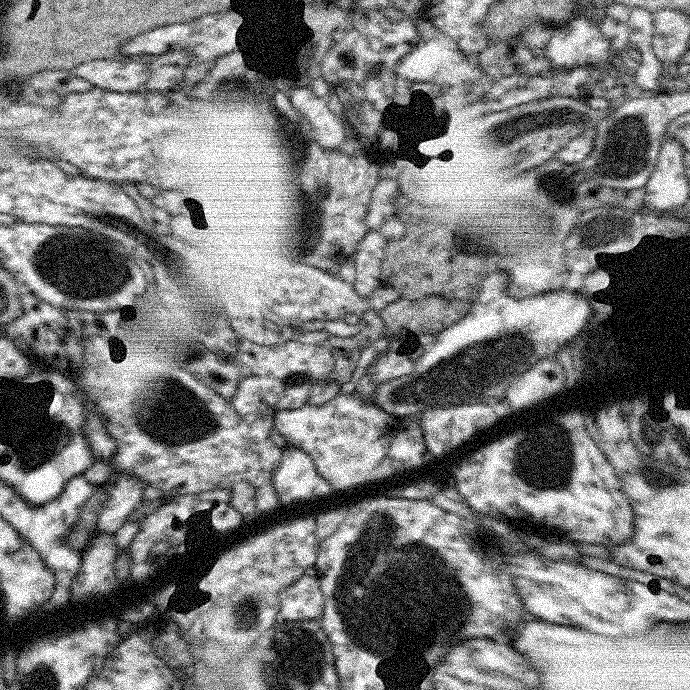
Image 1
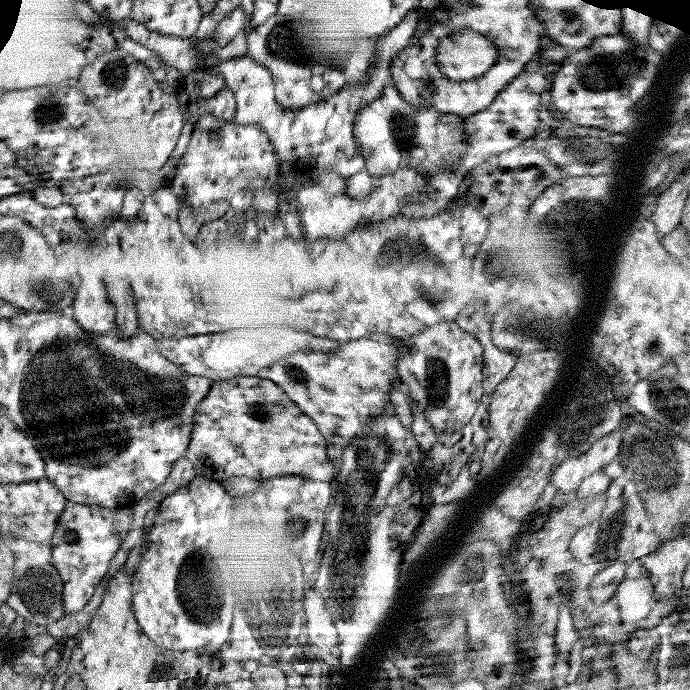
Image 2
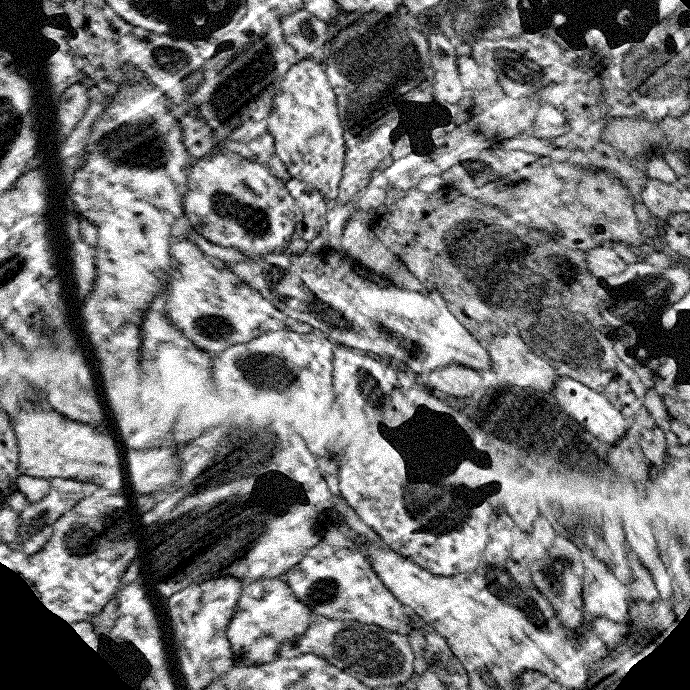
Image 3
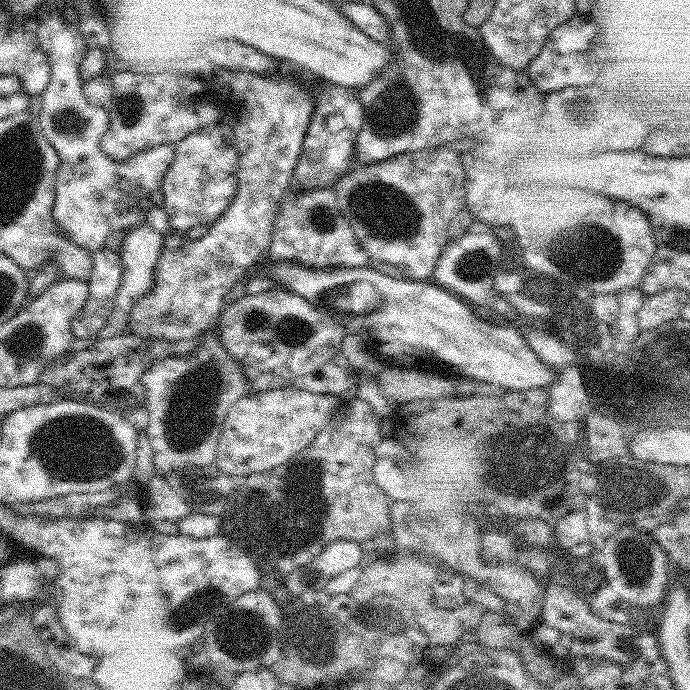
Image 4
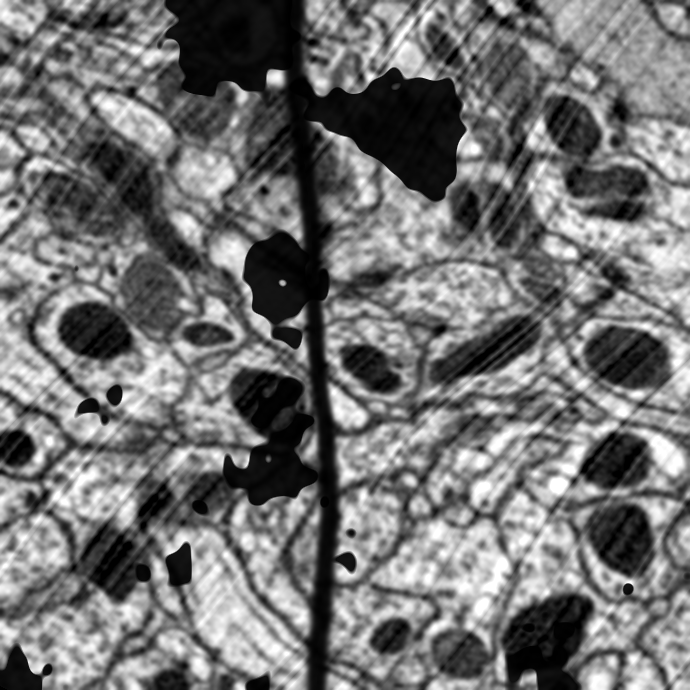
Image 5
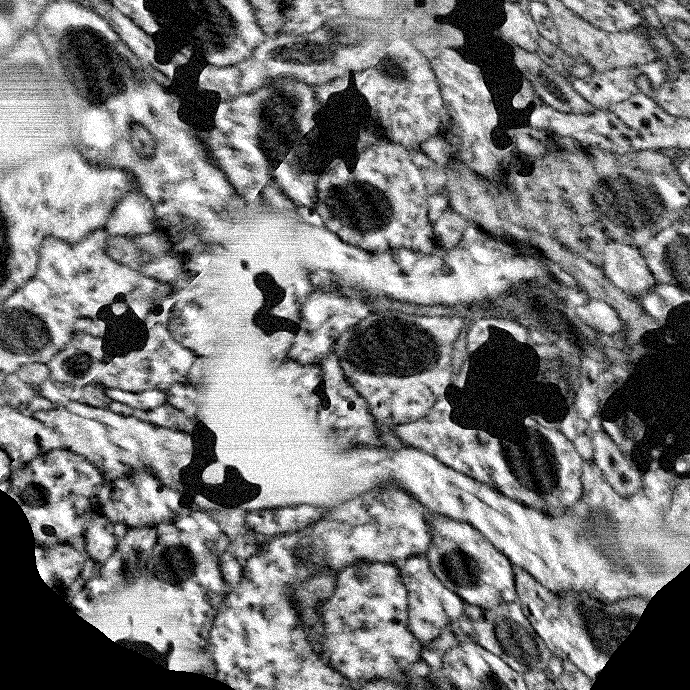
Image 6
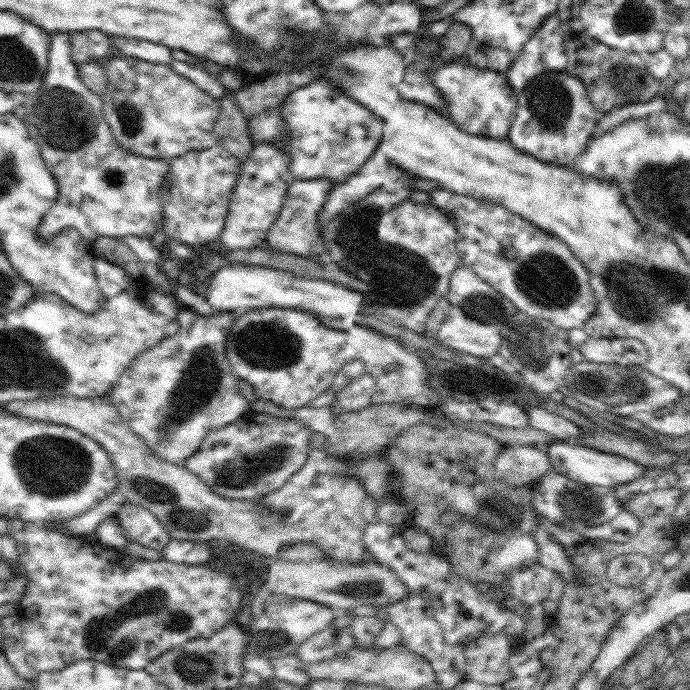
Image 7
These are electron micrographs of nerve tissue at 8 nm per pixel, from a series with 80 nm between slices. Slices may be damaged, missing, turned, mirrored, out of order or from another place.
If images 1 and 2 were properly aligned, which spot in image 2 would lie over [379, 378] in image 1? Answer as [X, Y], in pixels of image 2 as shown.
[400, 464]

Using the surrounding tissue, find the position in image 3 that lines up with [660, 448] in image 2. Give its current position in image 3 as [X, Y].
[460, 2]

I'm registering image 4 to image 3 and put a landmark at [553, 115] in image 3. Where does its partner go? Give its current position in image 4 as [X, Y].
[437, 607]

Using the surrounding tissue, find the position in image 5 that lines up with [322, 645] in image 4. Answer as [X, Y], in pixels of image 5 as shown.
[509, 67]

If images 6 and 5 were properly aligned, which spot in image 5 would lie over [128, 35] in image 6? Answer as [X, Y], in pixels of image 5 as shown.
[626, 412]

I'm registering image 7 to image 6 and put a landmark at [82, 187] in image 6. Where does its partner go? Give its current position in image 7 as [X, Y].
[57, 274]

